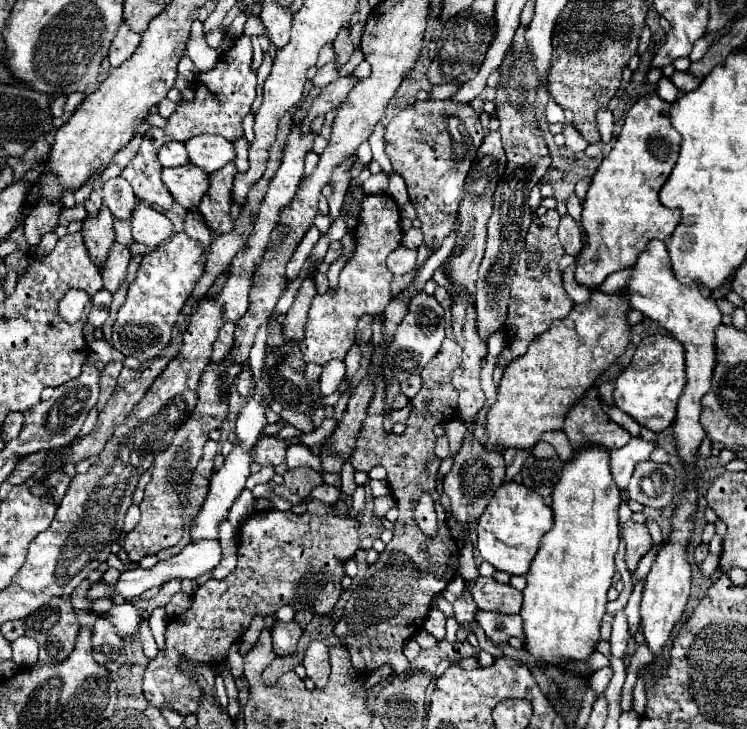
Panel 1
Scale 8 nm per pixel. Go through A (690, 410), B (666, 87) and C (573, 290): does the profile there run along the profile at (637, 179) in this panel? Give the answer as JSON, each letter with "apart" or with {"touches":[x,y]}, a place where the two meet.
{"A":{"touches":[644,249]},"B":{"touches":[662,99]},"C":{"touches":[578,282]}}

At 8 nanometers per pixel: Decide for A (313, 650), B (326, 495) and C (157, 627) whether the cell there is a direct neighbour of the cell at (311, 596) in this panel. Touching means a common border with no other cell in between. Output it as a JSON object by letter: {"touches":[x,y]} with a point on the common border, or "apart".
{"A":"apart","B":{"touches":[322,501]},"C":{"touches":[164,636]}}

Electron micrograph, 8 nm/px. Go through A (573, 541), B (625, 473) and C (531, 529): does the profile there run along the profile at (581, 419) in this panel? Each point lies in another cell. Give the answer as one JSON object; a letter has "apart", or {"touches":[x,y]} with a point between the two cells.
{"A":{"touches":[593,444]},"B":{"touches":[623,445]},"C":"apart"}

